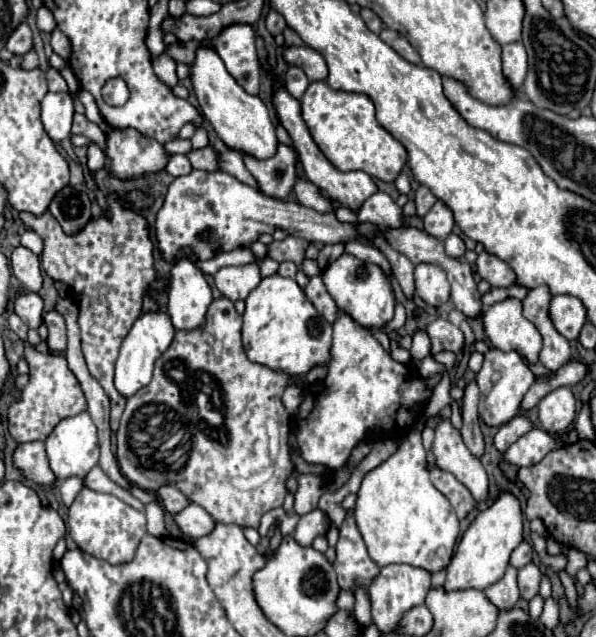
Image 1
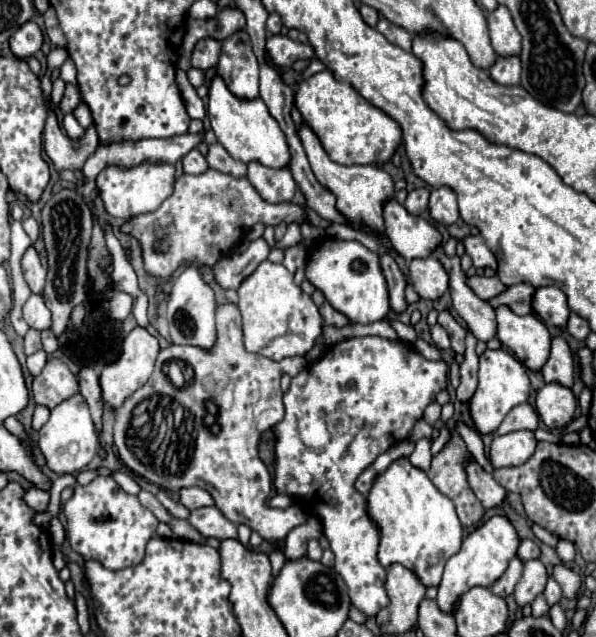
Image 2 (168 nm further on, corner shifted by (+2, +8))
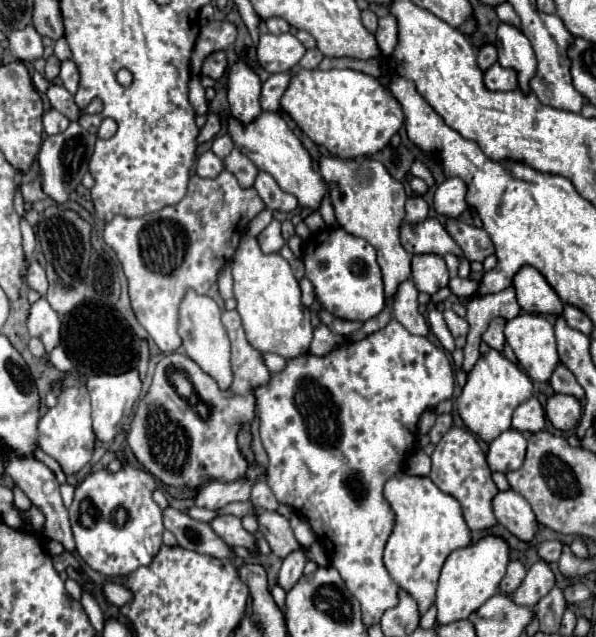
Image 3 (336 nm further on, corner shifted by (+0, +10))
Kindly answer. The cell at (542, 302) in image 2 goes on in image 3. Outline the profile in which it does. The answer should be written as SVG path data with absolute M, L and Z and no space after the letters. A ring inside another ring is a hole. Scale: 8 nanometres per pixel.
M521 268L521 272L517 272L513 278L513 286L517 290L517 300L525 312L553 316L559 316L563 312L561 298L535 268Z

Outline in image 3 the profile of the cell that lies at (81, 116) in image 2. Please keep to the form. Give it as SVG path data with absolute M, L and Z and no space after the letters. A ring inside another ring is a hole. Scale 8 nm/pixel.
M51 84L49 90L47 90L47 98L49 98L51 106L53 106L55 110L59 110L61 114L65 114L71 122L77 122L77 120L79 120L81 110L79 110L79 106L75 104L73 96L71 96L63 86Z

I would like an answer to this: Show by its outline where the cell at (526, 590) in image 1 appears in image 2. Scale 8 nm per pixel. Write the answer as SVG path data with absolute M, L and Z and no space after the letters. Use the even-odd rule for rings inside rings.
M527 560L525 562L525 570L523 570L523 576L517 582L515 592L513 592L515 602L519 606L531 604L535 600L535 596L545 590L547 578L549 578L549 574L547 574L545 566L539 560Z

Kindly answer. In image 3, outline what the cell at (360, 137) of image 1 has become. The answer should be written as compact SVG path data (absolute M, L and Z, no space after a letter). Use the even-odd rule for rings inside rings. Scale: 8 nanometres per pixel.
M295 68L295 72L297 74L291 78L291 84L281 98L281 108L329 154L339 158L373 156L401 130L401 106L377 78L351 68L325 72Z

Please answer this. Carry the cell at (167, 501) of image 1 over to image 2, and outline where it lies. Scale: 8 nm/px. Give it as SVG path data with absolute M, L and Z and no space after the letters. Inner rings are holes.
M183 488L179 492L179 500L183 506L187 506L189 510L197 510L197 508L203 508L203 506L213 506L213 498L207 490L203 488Z

